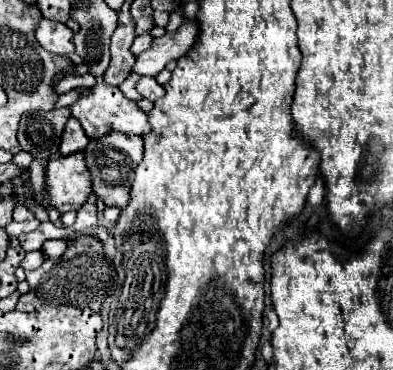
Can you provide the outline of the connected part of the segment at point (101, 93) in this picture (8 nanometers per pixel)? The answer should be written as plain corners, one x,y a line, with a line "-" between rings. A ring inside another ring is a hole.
96,84
90,94
80,96
72,106
72,116
82,122
84,132
88,138
102,138
110,132
120,132
120,134
146,134
150,130
148,116
138,108
134,100
128,100
118,88
106,86
106,84

